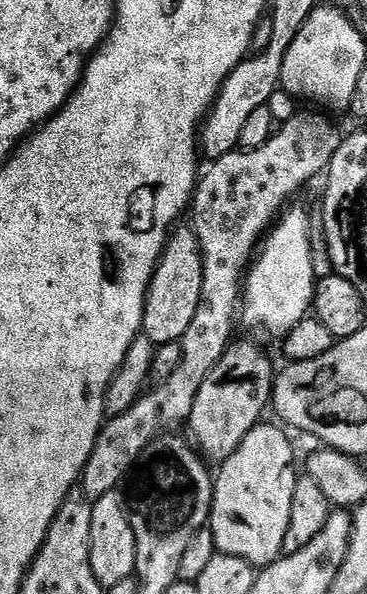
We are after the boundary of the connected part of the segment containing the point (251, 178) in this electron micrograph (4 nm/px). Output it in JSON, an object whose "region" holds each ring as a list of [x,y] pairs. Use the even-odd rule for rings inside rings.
{"region":[[[299,112],[292,116],[292,120],[281,123],[275,129],[274,135],[260,148],[255,150],[234,150],[213,159],[209,163],[210,171],[199,177],[197,187],[192,195],[192,214],[194,210],[194,223],[192,229],[198,238],[199,252],[202,254],[203,262],[203,287],[200,291],[199,307],[192,324],[184,332],[181,338],[182,355],[180,362],[175,368],[172,376],[165,381],[159,381],[149,392],[143,394],[142,399],[124,416],[116,416],[109,419],[97,436],[96,444],[93,446],[92,455],[88,458],[88,464],[82,470],[80,479],[80,492],[91,503],[107,495],[112,490],[117,490],[123,484],[122,481],[137,467],[138,457],[156,440],[161,434],[173,431],[187,421],[196,400],[200,386],[207,379],[208,374],[216,368],[216,364],[224,356],[232,345],[234,334],[234,322],[240,318],[240,303],[244,293],[244,279],[250,263],[256,257],[256,251],[264,235],[270,227],[278,221],[283,210],[287,209],[289,200],[293,194],[298,194],[314,177],[321,175],[329,167],[336,148],[342,142],[343,135],[322,114],[305,114]]]}

